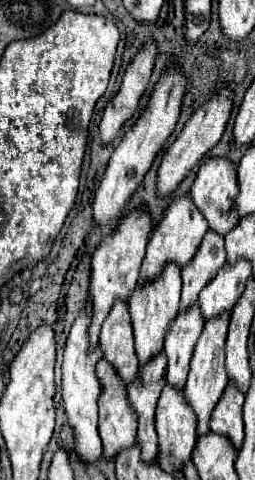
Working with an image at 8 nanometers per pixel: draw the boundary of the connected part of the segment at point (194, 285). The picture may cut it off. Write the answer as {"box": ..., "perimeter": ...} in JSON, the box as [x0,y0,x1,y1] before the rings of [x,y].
{"box":[179,230,225,310],"perimeter":[[[209,230],[193,260],[181,270],[183,292],[181,292],[179,310],[187,310],[199,300],[199,292],[209,284],[209,280],[217,276],[223,264],[225,264],[223,236]]]}

